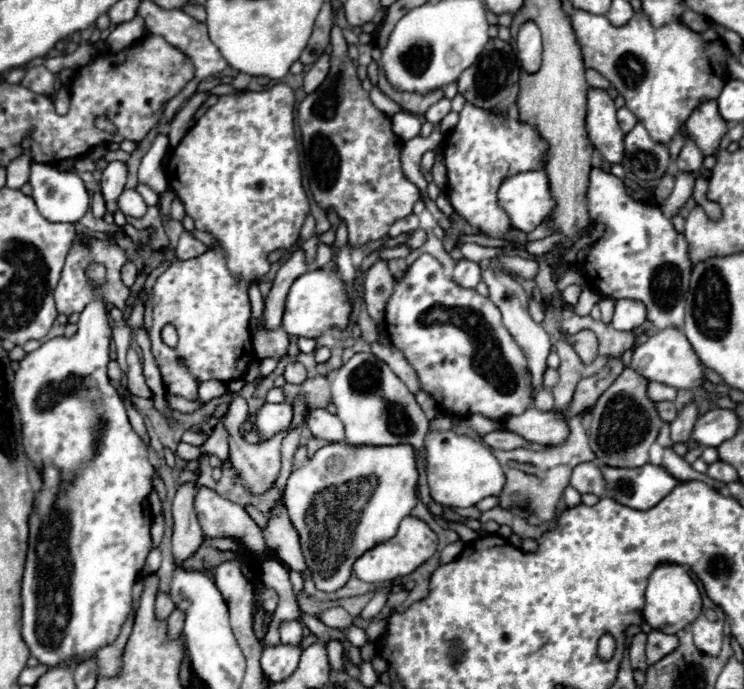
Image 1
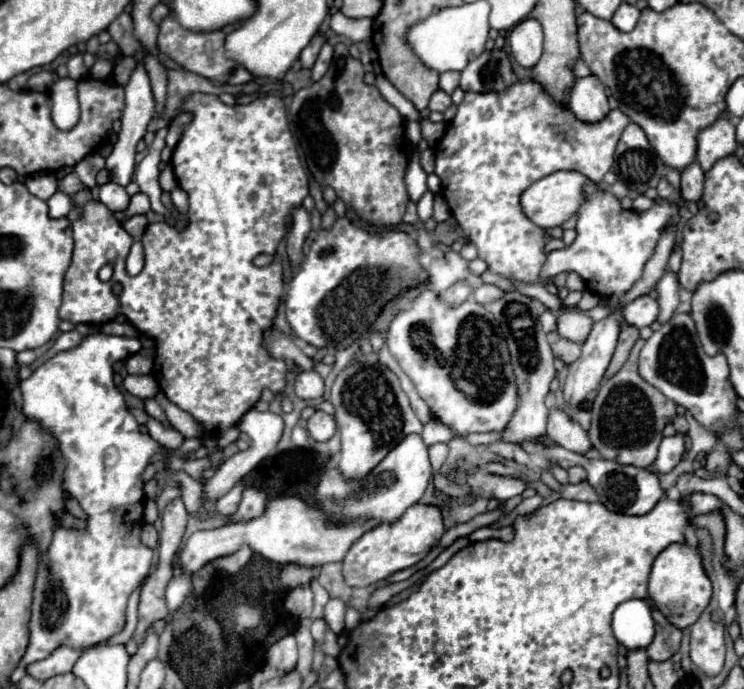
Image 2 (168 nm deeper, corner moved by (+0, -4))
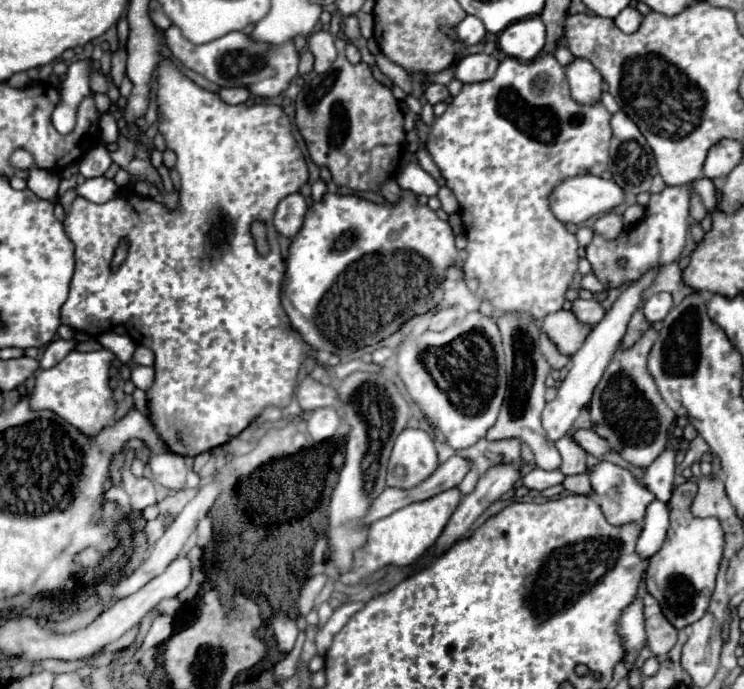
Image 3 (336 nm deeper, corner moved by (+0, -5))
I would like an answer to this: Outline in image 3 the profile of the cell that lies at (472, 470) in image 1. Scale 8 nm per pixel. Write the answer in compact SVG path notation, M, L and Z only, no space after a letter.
M534 467L530 473L526 473L522 477L522 485L528 487L528 489L536 489L536 491L558 485L562 481L564 481L564 475L560 471L544 471L544 469L538 469L538 467Z

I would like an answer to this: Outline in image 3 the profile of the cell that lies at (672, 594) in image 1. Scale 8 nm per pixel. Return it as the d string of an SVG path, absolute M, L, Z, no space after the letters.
M686 481L684 485L674 489L670 499L668 537L662 549L656 555L652 555L646 577L648 593L660 603L662 613L676 629L682 629L698 621L706 613L724 547L724 533L718 519L712 517L696 519L690 515L690 503L694 495L696 495L696 483L692 481Z

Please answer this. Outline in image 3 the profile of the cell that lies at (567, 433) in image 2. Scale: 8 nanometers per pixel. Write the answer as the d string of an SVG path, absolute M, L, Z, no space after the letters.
M572 429L572 431L570 431L570 437L572 437L586 453L590 453L590 455L594 455L594 457L602 457L604 453L610 451L610 449L608 449L608 443L606 443L602 437L598 437L592 429Z

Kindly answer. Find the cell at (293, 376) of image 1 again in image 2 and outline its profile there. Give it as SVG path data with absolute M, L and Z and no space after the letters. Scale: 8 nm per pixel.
M300 372L294 390L302 400L318 400L324 396L324 378L318 372Z

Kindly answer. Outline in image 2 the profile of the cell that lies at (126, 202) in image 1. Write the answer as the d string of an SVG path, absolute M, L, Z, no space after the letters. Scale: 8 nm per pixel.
M114 182L102 184L102 186L100 186L100 192L98 192L98 198L100 198L100 202L104 202L112 212L126 210L126 208L128 208L128 202L130 202L130 196L126 194L126 190L124 190L120 184L114 184Z

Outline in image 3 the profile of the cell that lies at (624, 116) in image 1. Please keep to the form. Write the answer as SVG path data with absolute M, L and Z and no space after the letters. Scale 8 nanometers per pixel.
M544 55L528 65L506 57L492 79L464 85L446 113L436 117L432 129L416 117L420 141L424 141L446 185L460 203L460 215L464 215L462 221L468 239L464 273L480 281L476 295L494 305L496 317L500 313L522 311L534 319L544 319L562 309L564 293L578 269L578 241L552 217L548 193L566 177L584 173L602 175L606 171L612 139L610 119L612 113L602 103L578 105L572 101L564 67L554 55Z

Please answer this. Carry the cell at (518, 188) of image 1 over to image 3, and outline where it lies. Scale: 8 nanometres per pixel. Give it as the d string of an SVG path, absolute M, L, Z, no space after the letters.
M590 173L564 179L548 195L550 209L552 209L554 217L562 223L582 223L582 221L594 217L596 213L606 213L606 211L614 209L616 205L622 203L622 199L624 199L624 191L614 181L606 181L606 179L590 175Z

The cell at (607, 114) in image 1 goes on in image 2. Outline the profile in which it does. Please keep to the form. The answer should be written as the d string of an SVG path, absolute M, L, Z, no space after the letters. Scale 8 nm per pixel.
M590 74L574 80L568 94L568 108L584 122L598 122L610 112L606 88L598 76Z

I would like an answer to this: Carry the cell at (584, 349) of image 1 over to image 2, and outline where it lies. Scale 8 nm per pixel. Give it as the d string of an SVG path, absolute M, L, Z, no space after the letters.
M550 332L548 334L548 344L550 344L554 356L560 358L564 364L572 364L580 356L580 350L582 350L580 344L562 338L558 332Z

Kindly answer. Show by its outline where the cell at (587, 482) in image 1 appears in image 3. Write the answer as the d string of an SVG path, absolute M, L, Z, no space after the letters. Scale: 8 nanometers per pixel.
M564 435L556 441L556 449L562 455L560 471L564 475L580 475L586 473L586 453L572 441L572 437Z

